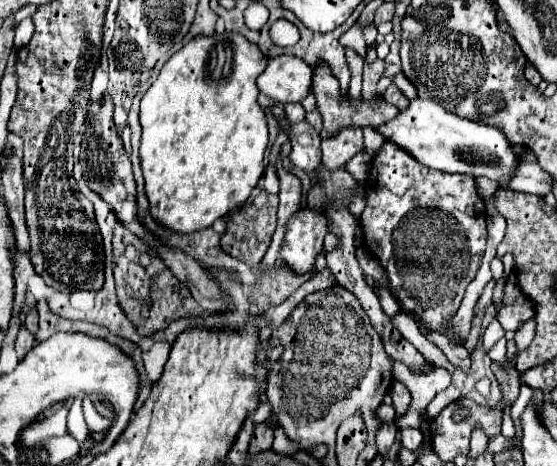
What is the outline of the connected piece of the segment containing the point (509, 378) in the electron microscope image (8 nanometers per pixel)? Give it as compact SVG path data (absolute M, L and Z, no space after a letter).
M492 363L495 377L502 388L502 399L497 406L513 405L520 391L520 378L516 369L512 369L510 365L506 369L500 369L498 365Z

